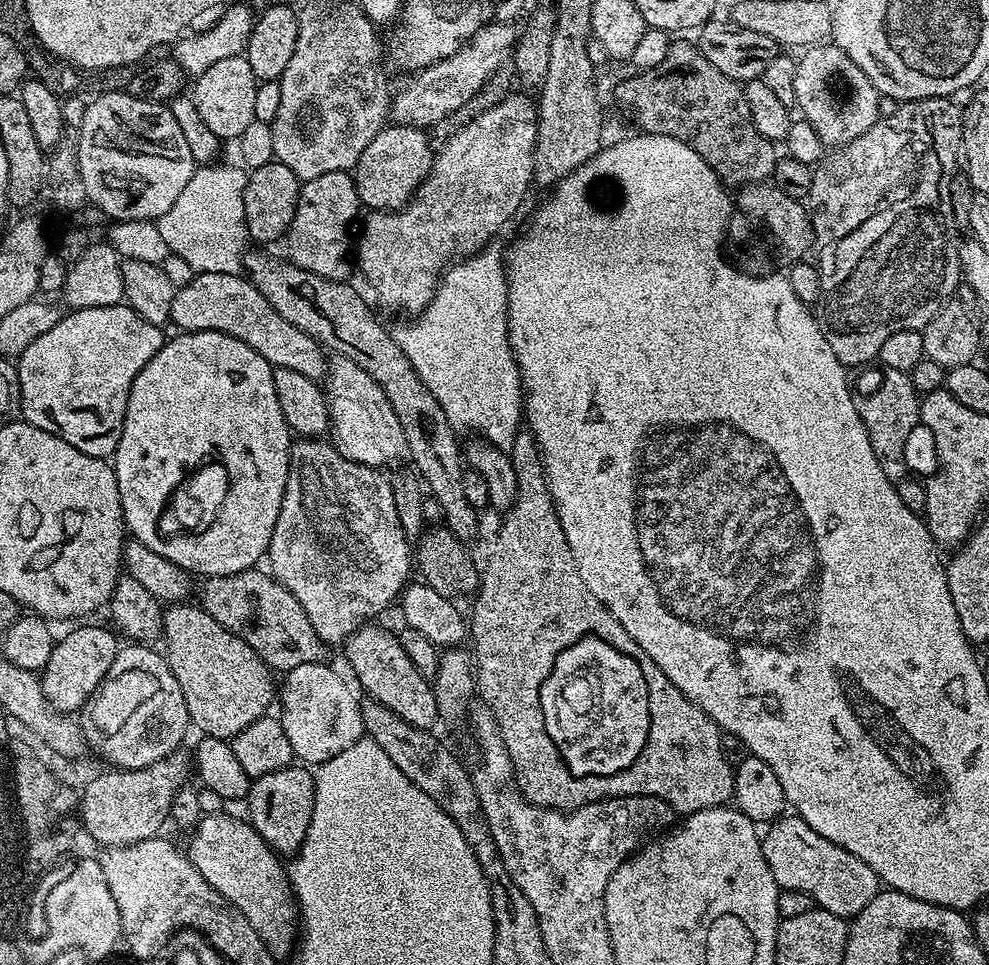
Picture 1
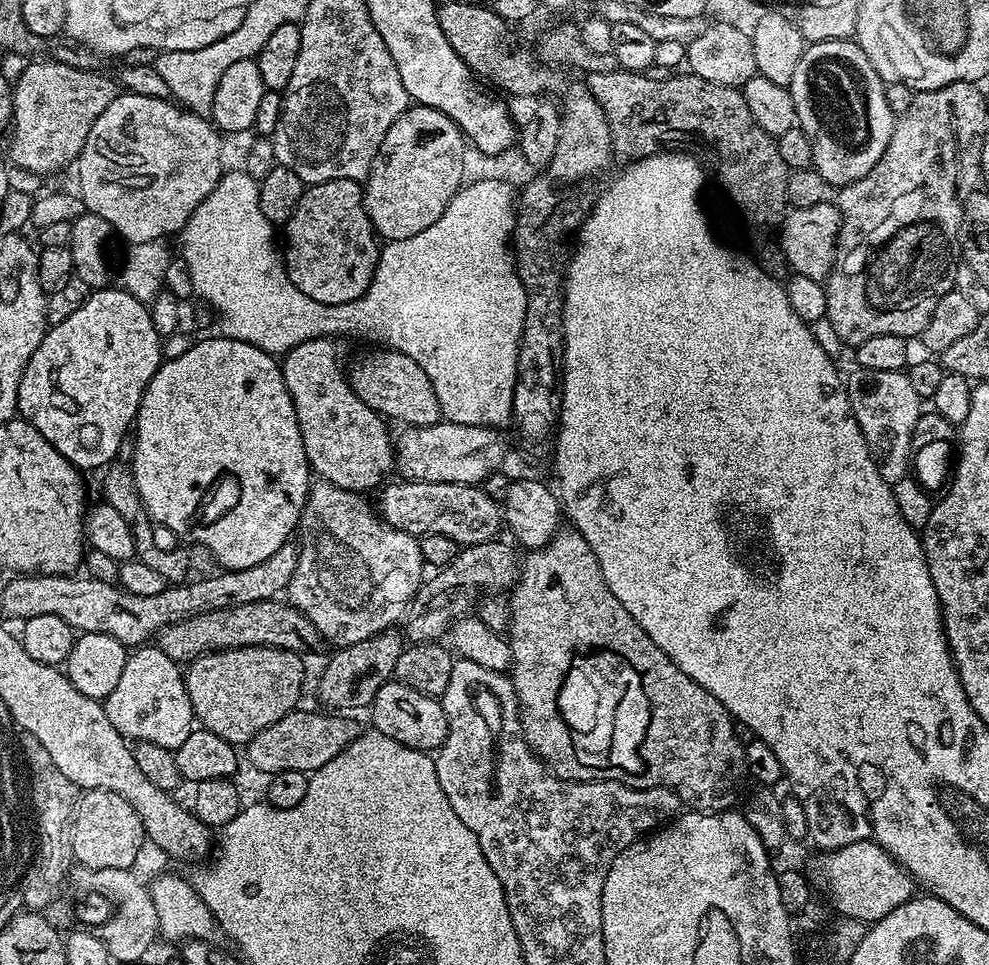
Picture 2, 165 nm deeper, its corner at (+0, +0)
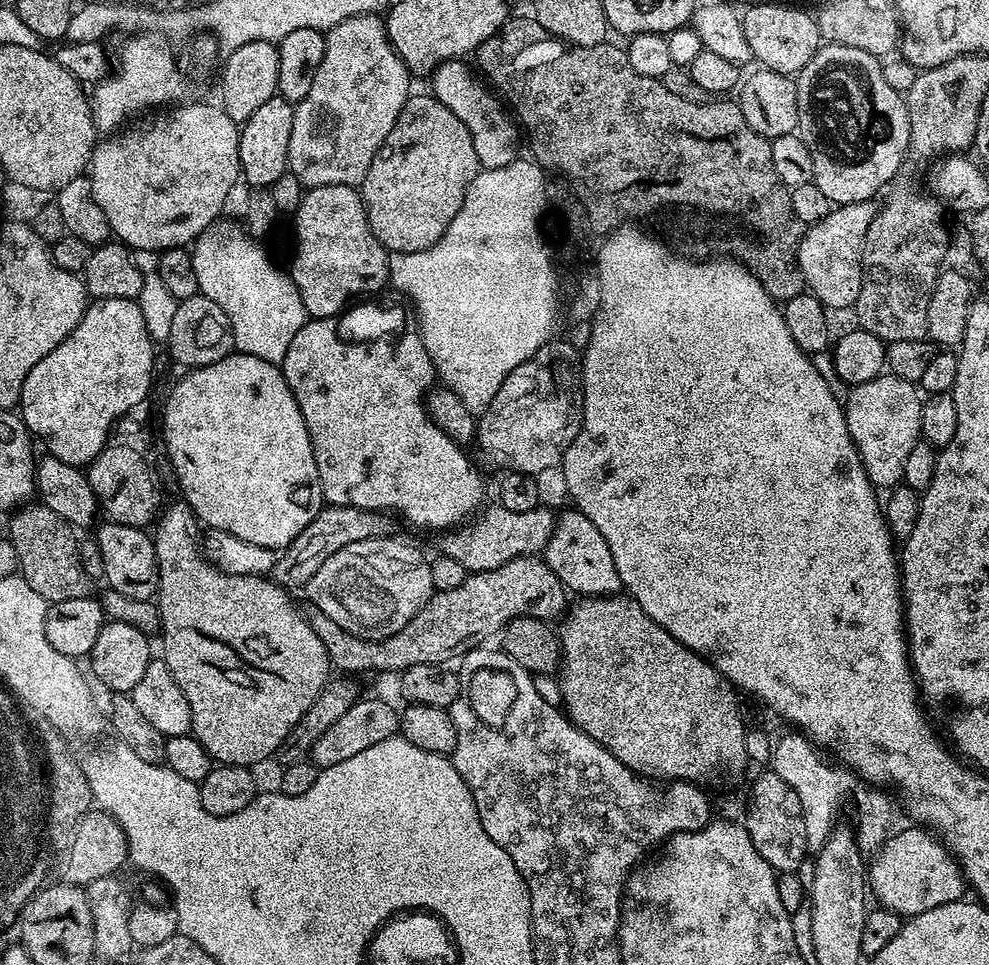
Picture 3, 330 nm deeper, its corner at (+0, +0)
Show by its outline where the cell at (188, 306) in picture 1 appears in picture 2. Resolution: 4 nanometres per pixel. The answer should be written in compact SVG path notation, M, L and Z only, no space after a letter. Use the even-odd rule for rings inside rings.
M392 349L380 350L364 357L349 371L351 388L362 402L382 416L402 421L409 427L432 425L441 420L438 396L426 372L412 358Z

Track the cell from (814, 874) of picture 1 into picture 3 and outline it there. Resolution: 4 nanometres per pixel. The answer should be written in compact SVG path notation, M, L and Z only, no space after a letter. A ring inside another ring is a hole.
M923 826L911 827L904 828L901 832L893 831L871 857L872 865L867 865L866 868L866 884L871 895L873 892L880 899L877 900L879 907L894 910L902 918L926 914L926 910L934 910L934 906L946 906L961 899L966 892L964 873L960 871L955 856L949 852L943 839Z

